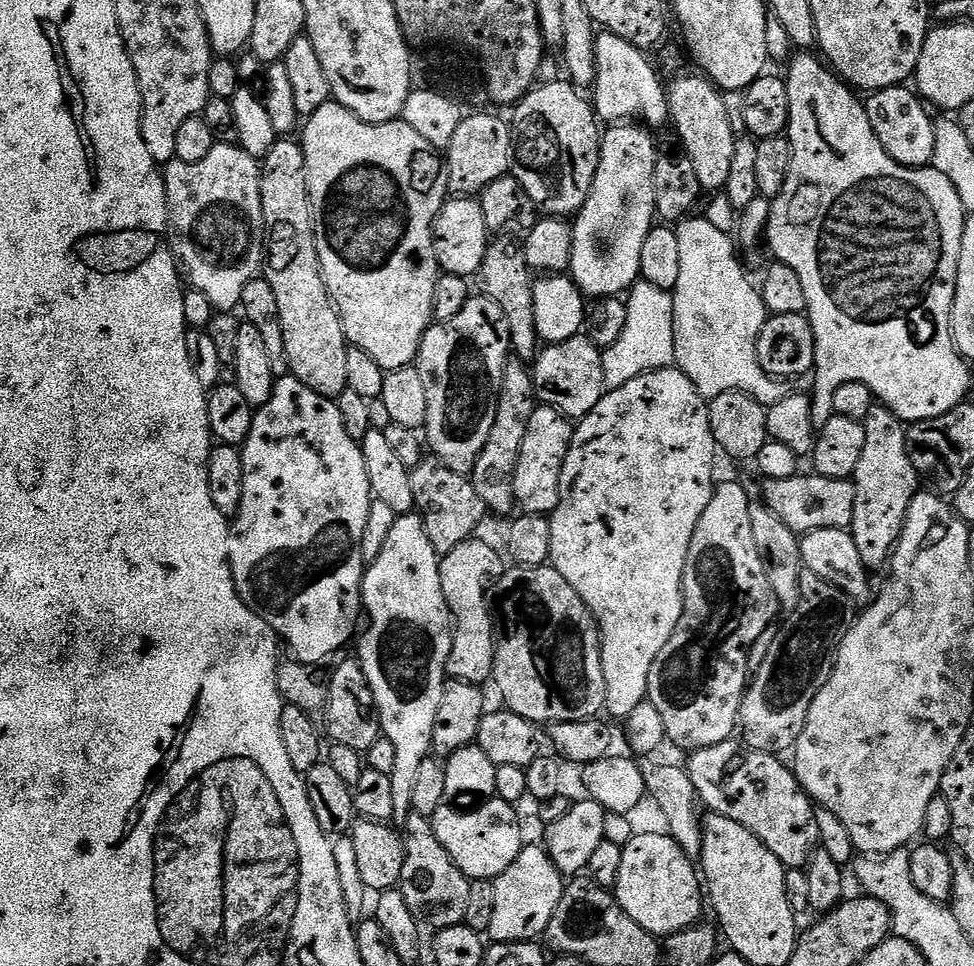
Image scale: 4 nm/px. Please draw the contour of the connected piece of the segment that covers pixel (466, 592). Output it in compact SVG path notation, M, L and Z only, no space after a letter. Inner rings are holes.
M469 538L467 540L463 540L462 543L454 545L453 548L447 549L443 553L442 559L440 561L440 577L442 578L442 594L446 594L446 602L450 606L450 610L452 611L452 619L454 621L454 627L452 630L452 649L450 650L450 654L448 655L448 667L446 669L447 675L454 680L461 680L462 682L470 682L471 684L478 684L481 686L487 685L493 679L492 671L494 670L494 658L496 657L496 642L498 639L497 633L492 633L492 616L494 620L494 612L488 609L488 599L493 599L494 596L494 585L504 577L504 573L506 571L506 560L503 555L500 556L495 552L494 549L491 548L490 545L487 544L484 540L476 540L477 538Z

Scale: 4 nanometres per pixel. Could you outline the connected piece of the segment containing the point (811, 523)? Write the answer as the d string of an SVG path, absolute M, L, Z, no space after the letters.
M797 474L781 480L768 478L765 481L762 493L764 503L797 534L835 528L851 529L854 518L854 484L851 479L839 480L815 474Z

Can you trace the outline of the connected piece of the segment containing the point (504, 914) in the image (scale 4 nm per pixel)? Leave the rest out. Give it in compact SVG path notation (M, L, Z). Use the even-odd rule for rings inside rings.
M536 844L525 846L512 865L494 881L494 915L490 917L490 930L486 933L489 941L498 944L532 942L548 931L550 918L554 918L554 910L558 910L558 902L564 897L566 880L548 857L547 848Z

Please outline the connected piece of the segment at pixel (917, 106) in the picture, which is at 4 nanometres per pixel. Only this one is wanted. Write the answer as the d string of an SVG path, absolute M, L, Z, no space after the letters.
M911 87L883 88L867 97L864 109L870 118L870 126L882 142L882 150L907 168L929 167L934 158L934 132L936 120L927 112L925 101Z

